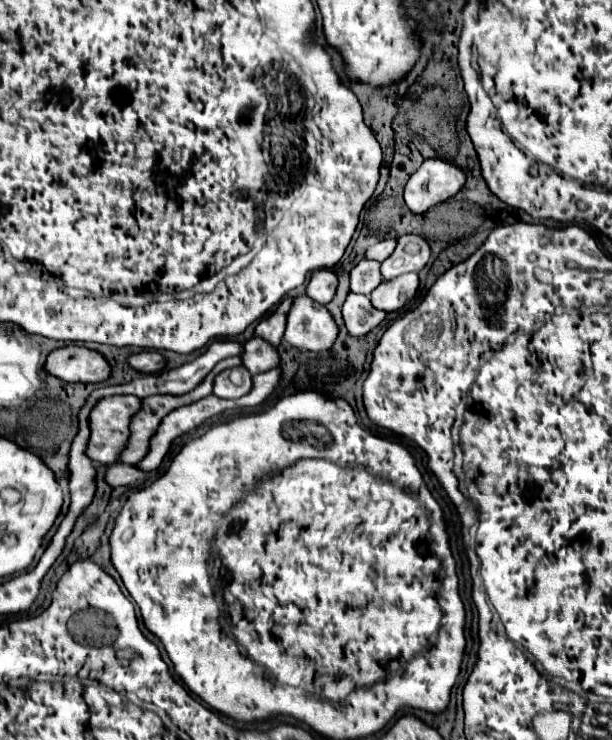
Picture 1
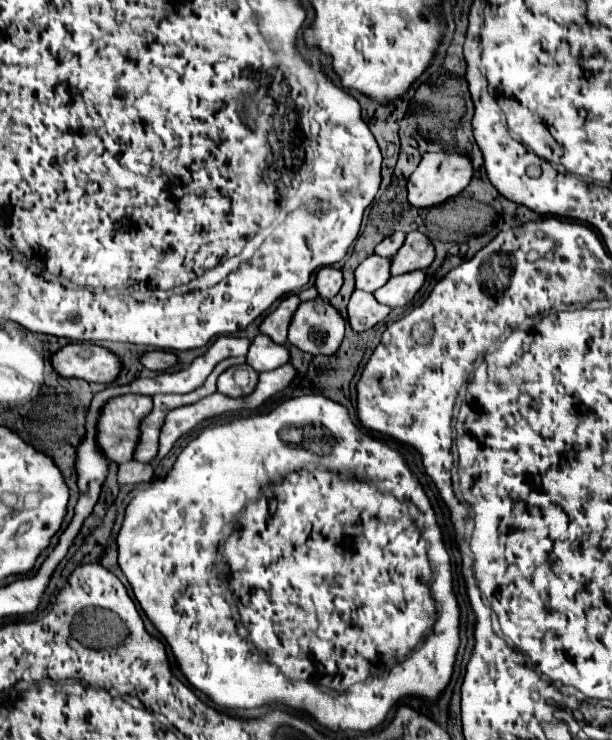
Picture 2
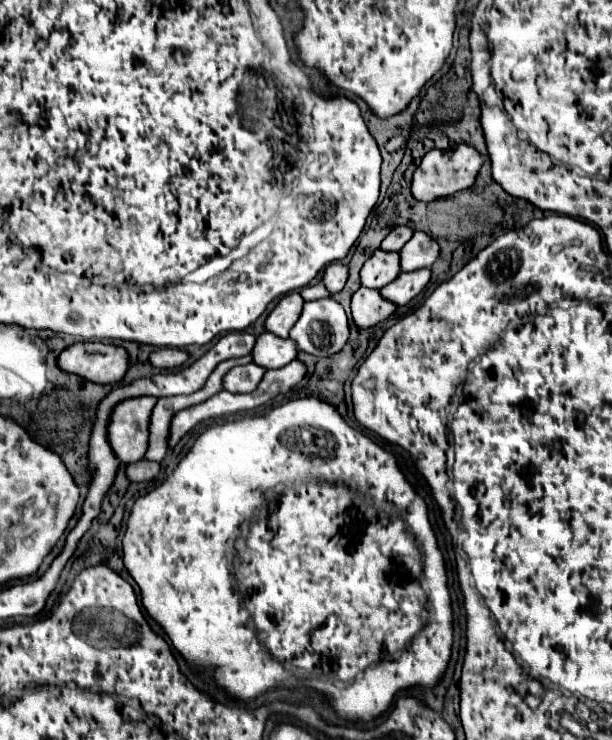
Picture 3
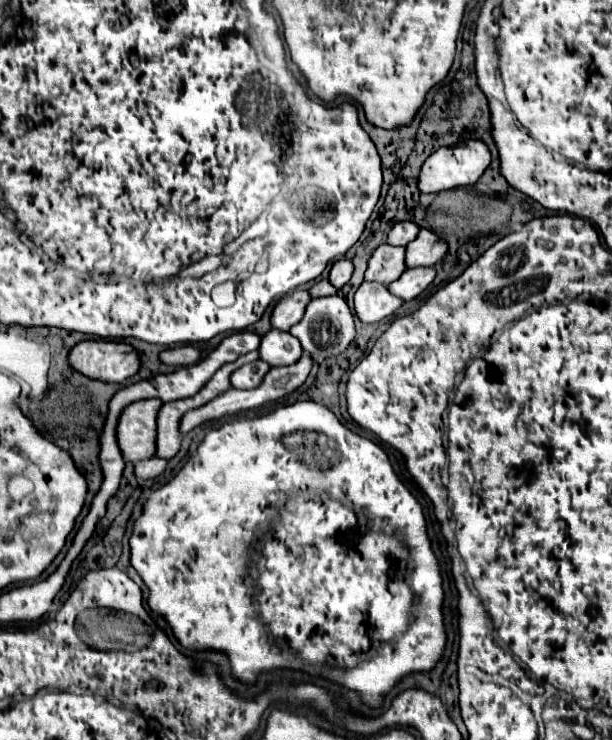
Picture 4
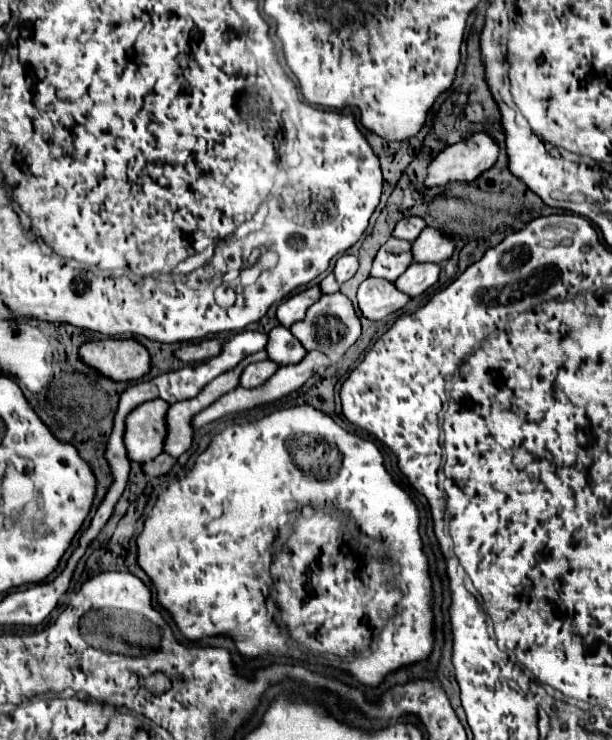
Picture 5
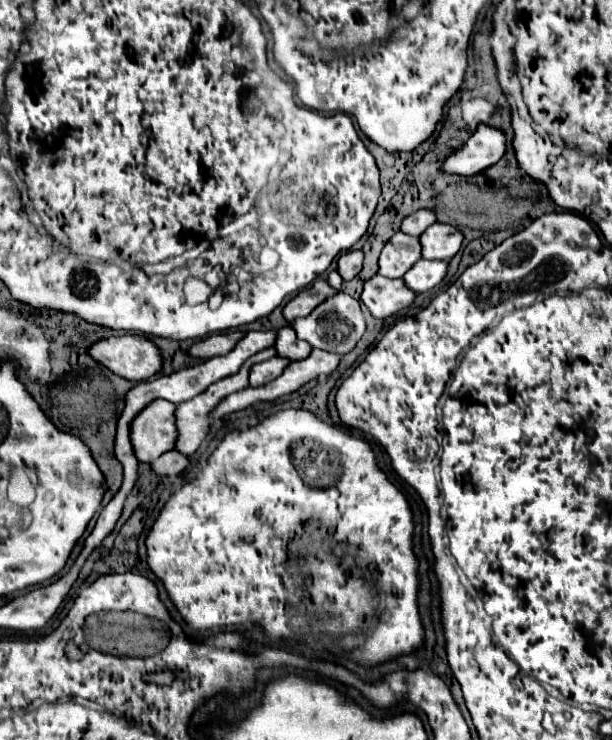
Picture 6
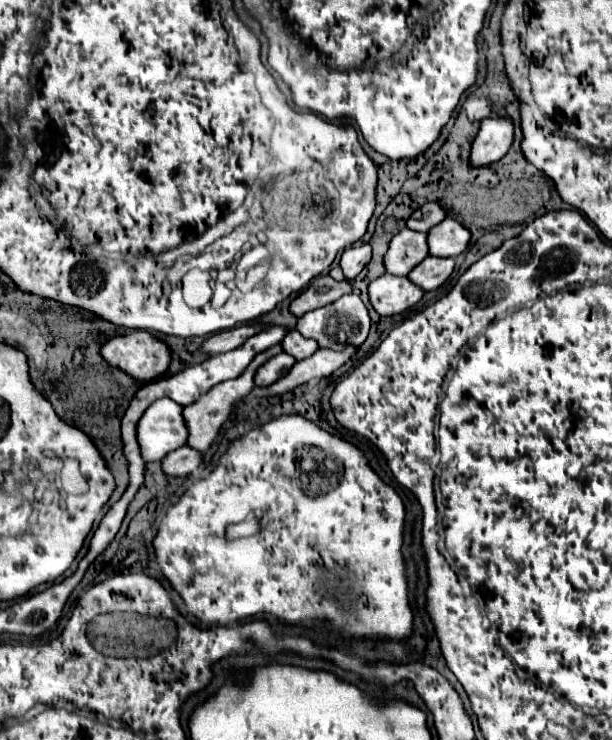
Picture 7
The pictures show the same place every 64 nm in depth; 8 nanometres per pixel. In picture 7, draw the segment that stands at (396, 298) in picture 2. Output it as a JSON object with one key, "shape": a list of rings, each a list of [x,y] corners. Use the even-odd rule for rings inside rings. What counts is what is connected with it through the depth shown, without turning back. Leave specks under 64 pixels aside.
{"shape":[[[428,256],[408,274],[408,278],[412,278],[412,282],[418,288],[428,292],[428,290],[434,290],[440,284],[444,284],[444,280],[452,274],[452,270],[454,270],[454,260],[452,258]]]}

